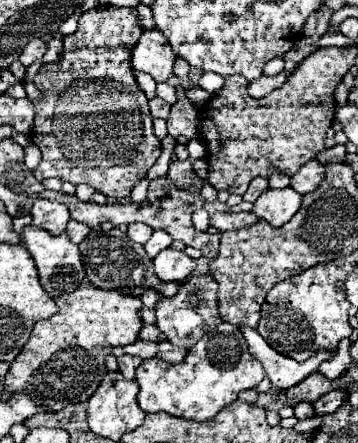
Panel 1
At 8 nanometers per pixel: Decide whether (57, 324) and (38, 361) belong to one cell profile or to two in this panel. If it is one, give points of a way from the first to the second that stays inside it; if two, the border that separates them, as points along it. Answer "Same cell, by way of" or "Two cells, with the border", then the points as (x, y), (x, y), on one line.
Same cell, by way of (55, 344)

